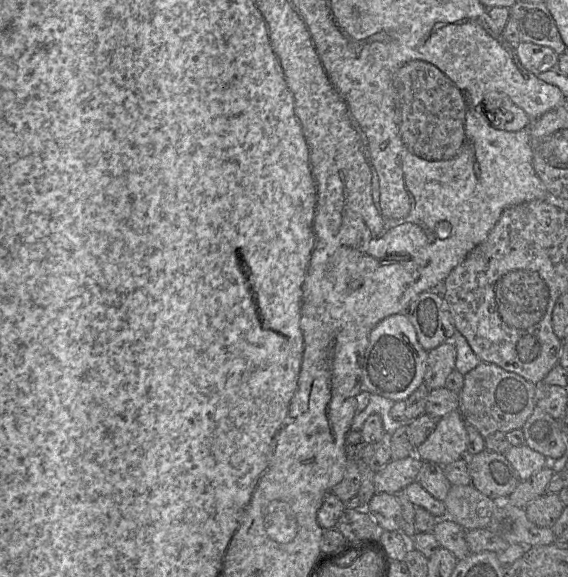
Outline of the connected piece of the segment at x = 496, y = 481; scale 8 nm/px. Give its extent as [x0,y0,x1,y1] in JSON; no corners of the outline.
[466,450,521,502]

